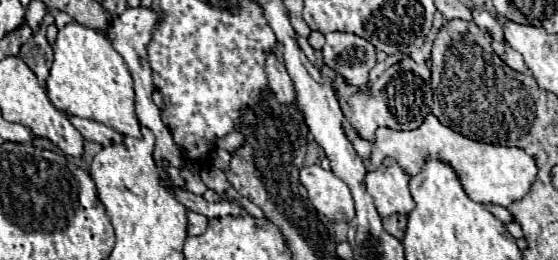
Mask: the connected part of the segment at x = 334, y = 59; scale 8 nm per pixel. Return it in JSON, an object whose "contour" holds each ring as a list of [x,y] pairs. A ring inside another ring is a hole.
{"contour":[[[330,32],[326,34],[326,44],[322,48],[324,62],[332,66],[346,82],[354,86],[364,86],[368,72],[376,64],[376,48],[362,36],[350,32]]]}

